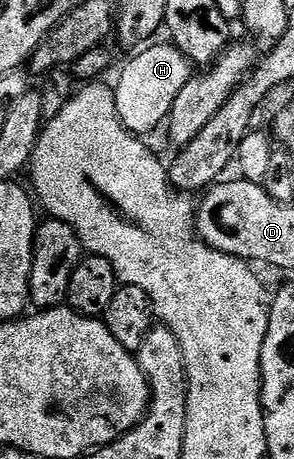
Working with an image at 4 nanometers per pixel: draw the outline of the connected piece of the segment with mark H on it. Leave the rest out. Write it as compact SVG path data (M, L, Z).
M173 43L150 44L141 49L122 70L114 86L117 112L126 130L139 136L154 131L169 117L172 104L182 88L194 75L193 65Z

